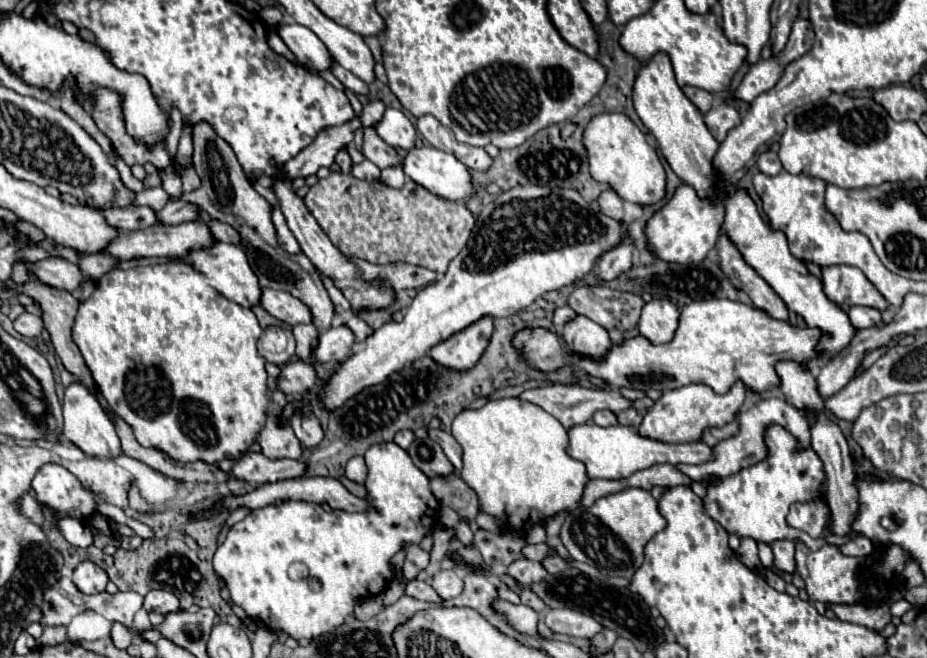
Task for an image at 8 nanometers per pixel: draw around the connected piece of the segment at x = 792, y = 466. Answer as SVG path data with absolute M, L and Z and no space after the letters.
M771 426L767 430L765 442L769 448L769 456L763 462L747 470L741 470L733 476L723 478L719 486L707 486L707 496L703 500L705 512L711 518L715 518L715 522L719 522L727 532L737 534L737 536L749 536L757 542L771 544L783 538L793 540L793 542L801 540L811 550L817 550L823 544L823 540L827 540L829 544L837 544L837 546L847 542L847 538L839 538L837 534L825 534L825 538L813 540L811 536L787 526L785 516L791 504L823 496L821 486L825 482L825 470L817 454L811 448L803 452L795 450L797 446L795 438L781 426Z

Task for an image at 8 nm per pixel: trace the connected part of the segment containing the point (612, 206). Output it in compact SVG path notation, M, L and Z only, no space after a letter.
M605 190L601 192L601 196L597 198L601 212L613 220L621 220L623 218L623 200L613 192L613 190Z

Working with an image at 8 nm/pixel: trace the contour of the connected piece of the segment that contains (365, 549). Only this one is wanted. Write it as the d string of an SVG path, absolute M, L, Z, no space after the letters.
M383 442L383 444L375 444L367 450L365 454L365 464L367 464L367 470L369 470L369 476L367 476L367 500L371 502L371 510L365 510L363 514L351 514L351 512L339 512L339 510L331 510L331 512L325 512L319 504L309 504L309 502L297 502L297 500L285 500L281 504L269 504L265 508L259 508L259 510L253 510L247 518L243 518L239 524L235 524L227 536L223 538L223 542L217 546L217 552L213 556L213 566L215 566L215 572L225 580L229 592L231 592L231 600L233 604L241 606L247 616L251 620L255 620L259 626L263 628L273 628L273 632L277 634L287 634L295 640L301 640L301 638L317 638L321 634L327 634L327 632L333 632L337 626L341 626L345 622L347 616L353 614L353 608L355 608L355 602L357 600L363 600L363 598L373 598L377 594L381 594L387 584L393 580L393 570L391 570L391 558L395 556L395 552L401 550L403 542L421 542L423 536L425 536L425 526L429 524L435 524L435 518L439 516L439 502L435 500L431 488L429 488L429 478L411 462L409 454L399 448L395 442Z

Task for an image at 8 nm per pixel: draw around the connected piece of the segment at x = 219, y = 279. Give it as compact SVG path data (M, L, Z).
M215 242L215 246L211 250L199 250L199 254L187 254L185 260L199 272L203 272L207 276L207 280L211 282L211 286L223 294L227 300L231 302L237 302L239 306L245 306L245 308L253 308L253 306L259 306L259 300L261 300L261 286L259 286L259 280L255 276L255 272L251 270L249 266L249 260L247 260L247 254L233 246L233 244L223 244L223 242Z

